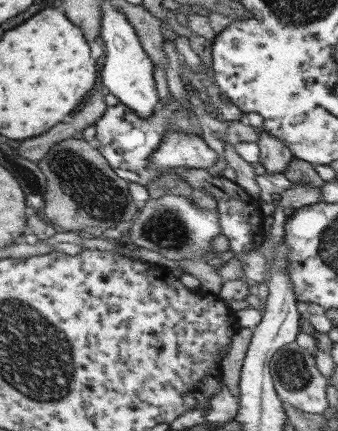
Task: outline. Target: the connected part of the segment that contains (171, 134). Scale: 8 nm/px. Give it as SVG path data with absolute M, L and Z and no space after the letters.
M167 129L155 153L149 155L149 162L157 168L189 168L207 169L213 166L219 155L211 149L201 136L185 133L175 129Z

